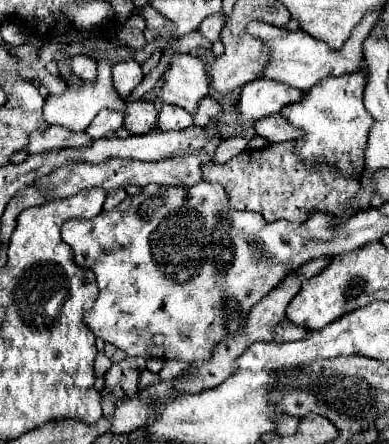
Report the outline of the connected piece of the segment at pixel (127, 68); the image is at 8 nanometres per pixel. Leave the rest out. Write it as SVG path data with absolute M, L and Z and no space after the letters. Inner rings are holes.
M126 60L112 66L112 78L114 78L114 88L118 90L118 94L122 98L128 98L132 90L142 82L144 76L142 76L140 64L136 64L134 60Z

